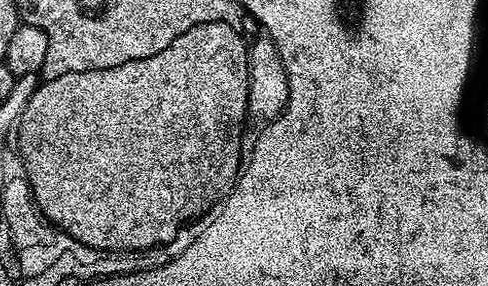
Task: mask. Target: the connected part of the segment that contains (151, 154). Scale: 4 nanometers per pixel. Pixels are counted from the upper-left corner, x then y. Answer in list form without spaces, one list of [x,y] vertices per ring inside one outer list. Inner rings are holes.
[[[202,22],[189,32],[177,36],[169,48],[141,60],[129,60],[120,66],[104,70],[90,70],[66,74],[40,81],[19,125],[19,159],[27,173],[27,183],[31,186],[39,213],[52,227],[62,233],[73,236],[89,248],[108,252],[126,252],[128,250],[150,251],[152,246],[166,246],[180,237],[181,231],[190,223],[191,218],[211,210],[230,191],[239,177],[239,163],[245,149],[243,126],[248,121],[248,43],[243,43],[236,27],[229,22]]]

